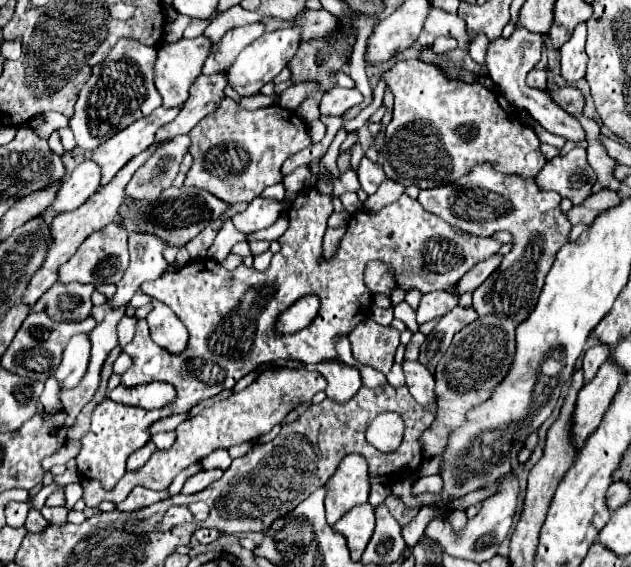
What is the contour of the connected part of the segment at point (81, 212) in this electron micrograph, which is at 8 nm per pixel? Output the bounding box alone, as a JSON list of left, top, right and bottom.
[22,143,162,305]

